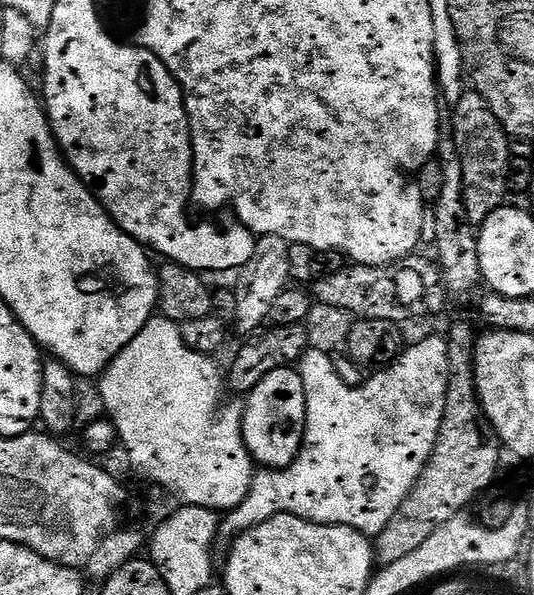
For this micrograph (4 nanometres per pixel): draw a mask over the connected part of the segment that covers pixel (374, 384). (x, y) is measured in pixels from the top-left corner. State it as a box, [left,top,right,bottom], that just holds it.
[222,333,450,541]

